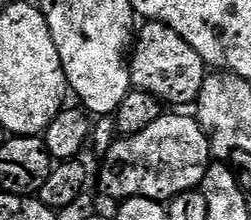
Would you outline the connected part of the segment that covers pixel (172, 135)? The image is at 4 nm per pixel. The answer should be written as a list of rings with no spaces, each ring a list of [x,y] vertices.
[[[164,113],[152,125],[148,125],[138,135],[127,135],[113,142],[110,151],[104,155],[106,165],[102,169],[102,183],[118,198],[118,201],[144,197],[159,201],[171,201],[185,191],[203,186],[206,171],[212,164],[210,138],[206,130],[193,114],[170,115]]]

